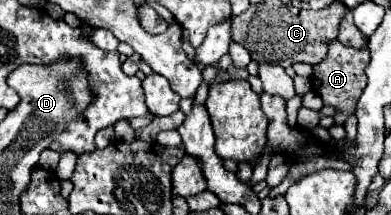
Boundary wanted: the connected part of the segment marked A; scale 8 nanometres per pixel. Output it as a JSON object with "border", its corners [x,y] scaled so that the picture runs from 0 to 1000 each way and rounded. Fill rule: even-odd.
{"border":[[[852,186],[826,288],[801,307],[801,419],[826,456],[831,484],[867,502],[867,530],[857,530],[862,577],[877,577],[882,549],[908,521],[908,484],[913,484],[928,409],[939,400],[939,353],[934,353],[939,279],[944,279],[939,233],[877,214],[867,186]]]}

